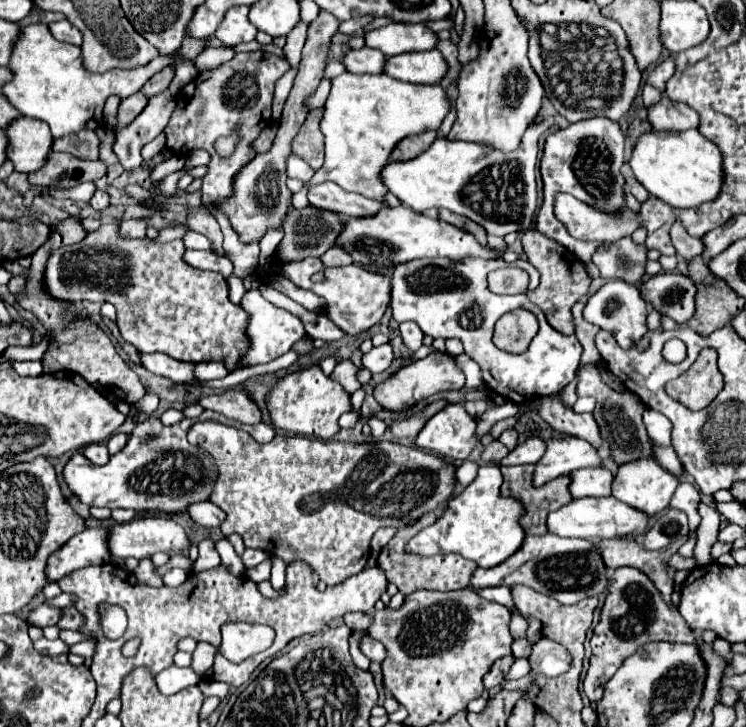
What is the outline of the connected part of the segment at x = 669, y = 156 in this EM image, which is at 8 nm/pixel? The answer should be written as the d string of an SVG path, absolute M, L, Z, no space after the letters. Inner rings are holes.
M698 129L690 131L650 131L634 145L630 167L634 177L648 189L650 195L662 199L676 209L700 207L714 201L724 185L724 165L718 145L702 137Z

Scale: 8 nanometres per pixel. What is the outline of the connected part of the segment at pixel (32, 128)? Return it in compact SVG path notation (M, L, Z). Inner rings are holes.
M20 117L6 129L8 135L8 159L20 173L34 173L46 165L52 135L50 127L38 119Z

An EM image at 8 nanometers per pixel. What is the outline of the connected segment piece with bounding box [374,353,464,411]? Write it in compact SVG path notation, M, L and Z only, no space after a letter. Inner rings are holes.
M434 353L424 359L418 359L402 369L398 369L394 375L390 375L386 381L374 387L374 399L388 411L402 411L412 405L416 405L422 399L428 399L434 393L450 391L450 389L462 389L464 387L464 373L454 365L452 357L446 353Z

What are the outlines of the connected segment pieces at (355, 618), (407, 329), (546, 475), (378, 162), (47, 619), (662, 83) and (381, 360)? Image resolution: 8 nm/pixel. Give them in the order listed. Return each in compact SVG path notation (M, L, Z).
M350 613L350 615L344 615L344 623L352 629L352 631L356 631L356 629L362 629L362 631L366 631L368 629L368 619L370 615L364 615L364 613Z
M402 323L400 325L400 333L402 333L402 339L404 339L404 345L410 349L410 351L418 351L422 347L422 329L416 325L416 323Z
M578 437L550 439L546 455L538 461L534 473L534 485L540 487L560 475L570 475L582 467L598 467L602 463L596 447Z
M342 73L332 79L332 91L326 101L326 111L322 117L322 133L326 137L326 163L314 173L314 177L304 184L301 192L292 196L292 205L295 209L303 209L308 205L307 193L311 186L334 181L346 191L362 193L374 201L380 201L382 205L388 205L384 201L386 197L386 185L380 181L382 167L386 167L392 149L398 141L410 135L418 135L428 129L438 129L444 121L444 117L450 113L450 97L440 85L414 85L398 81L386 73L380 75L356 75L356 73Z
M40 605L40 607L36 607L34 611L30 611L28 623L34 623L34 625L38 625L38 627L48 627L48 625L56 625L60 617L62 617L62 609L60 609L60 607Z
M674 55L668 57L666 61L662 61L654 71L650 71L648 83L650 83L652 87L656 87L656 89L664 95L664 91L666 91L666 81L672 77L672 73L674 73Z
M390 343L380 345L380 347L374 347L370 353L366 353L362 357L362 365L366 369L370 369L372 373L386 371L392 361L394 361L394 353L392 353L392 345Z

